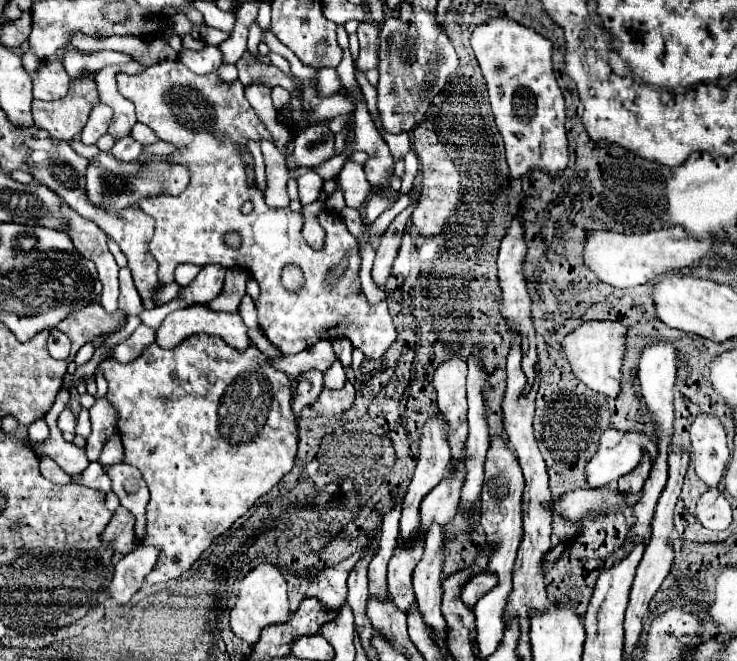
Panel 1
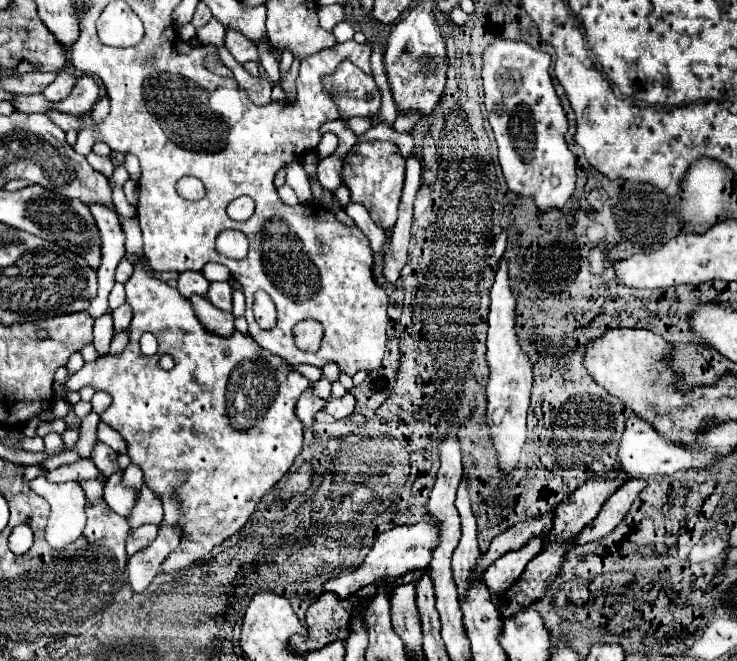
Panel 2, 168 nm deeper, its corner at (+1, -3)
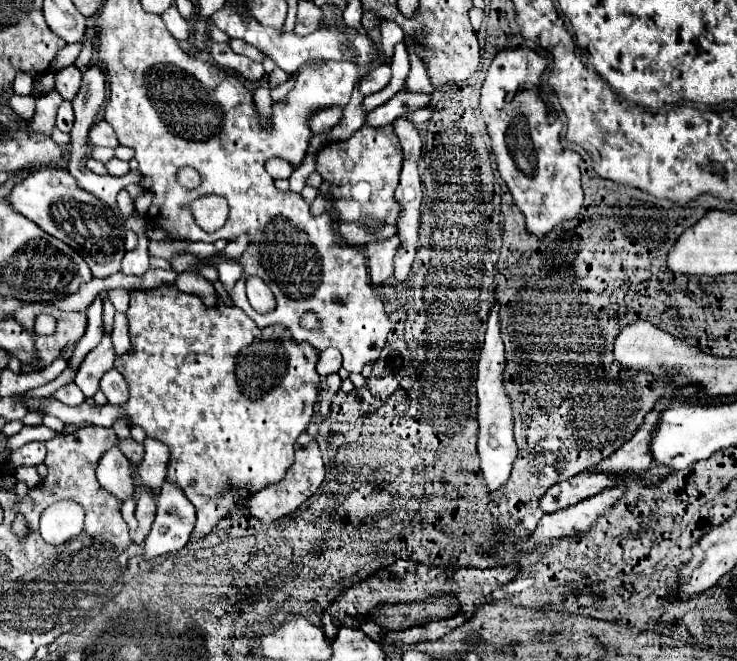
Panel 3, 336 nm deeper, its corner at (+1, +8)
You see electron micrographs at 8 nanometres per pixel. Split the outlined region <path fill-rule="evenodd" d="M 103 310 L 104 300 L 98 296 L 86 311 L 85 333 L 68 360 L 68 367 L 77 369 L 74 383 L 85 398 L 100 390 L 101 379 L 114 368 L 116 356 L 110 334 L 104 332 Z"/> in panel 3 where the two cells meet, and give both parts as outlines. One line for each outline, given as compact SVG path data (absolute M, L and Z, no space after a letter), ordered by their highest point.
M101 296L92 301L91 306L86 311L87 326L83 337L77 342L76 349L73 351L68 360L68 367L77 369L82 365L83 360L87 357L90 351L93 351L97 344L104 337L104 322L103 322L104 300Z
M104 334L102 341L90 351L77 368L74 383L85 398L93 397L100 390L101 379L114 368L115 353L110 334Z

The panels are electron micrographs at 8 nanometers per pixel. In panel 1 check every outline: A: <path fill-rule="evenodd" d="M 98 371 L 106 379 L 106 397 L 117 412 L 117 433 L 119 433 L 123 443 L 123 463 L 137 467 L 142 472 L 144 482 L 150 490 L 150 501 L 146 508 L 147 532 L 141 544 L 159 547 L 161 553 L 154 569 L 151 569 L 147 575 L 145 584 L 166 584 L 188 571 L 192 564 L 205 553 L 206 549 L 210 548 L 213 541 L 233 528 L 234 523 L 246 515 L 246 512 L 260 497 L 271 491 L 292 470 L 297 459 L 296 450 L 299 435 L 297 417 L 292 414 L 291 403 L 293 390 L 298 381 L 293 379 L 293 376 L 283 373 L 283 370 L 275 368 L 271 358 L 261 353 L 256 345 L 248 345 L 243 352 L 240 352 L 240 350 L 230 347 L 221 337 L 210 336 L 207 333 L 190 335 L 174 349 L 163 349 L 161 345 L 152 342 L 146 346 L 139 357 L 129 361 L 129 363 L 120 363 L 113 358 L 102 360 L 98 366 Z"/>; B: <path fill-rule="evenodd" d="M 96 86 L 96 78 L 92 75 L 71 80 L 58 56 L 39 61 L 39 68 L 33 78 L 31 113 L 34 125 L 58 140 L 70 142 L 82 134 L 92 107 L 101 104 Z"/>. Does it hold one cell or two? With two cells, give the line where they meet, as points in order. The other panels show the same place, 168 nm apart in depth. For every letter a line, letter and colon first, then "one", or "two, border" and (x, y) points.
A: one
B: two, border (71, 80), (68, 90), (62, 98), (47, 101), (33, 100)

